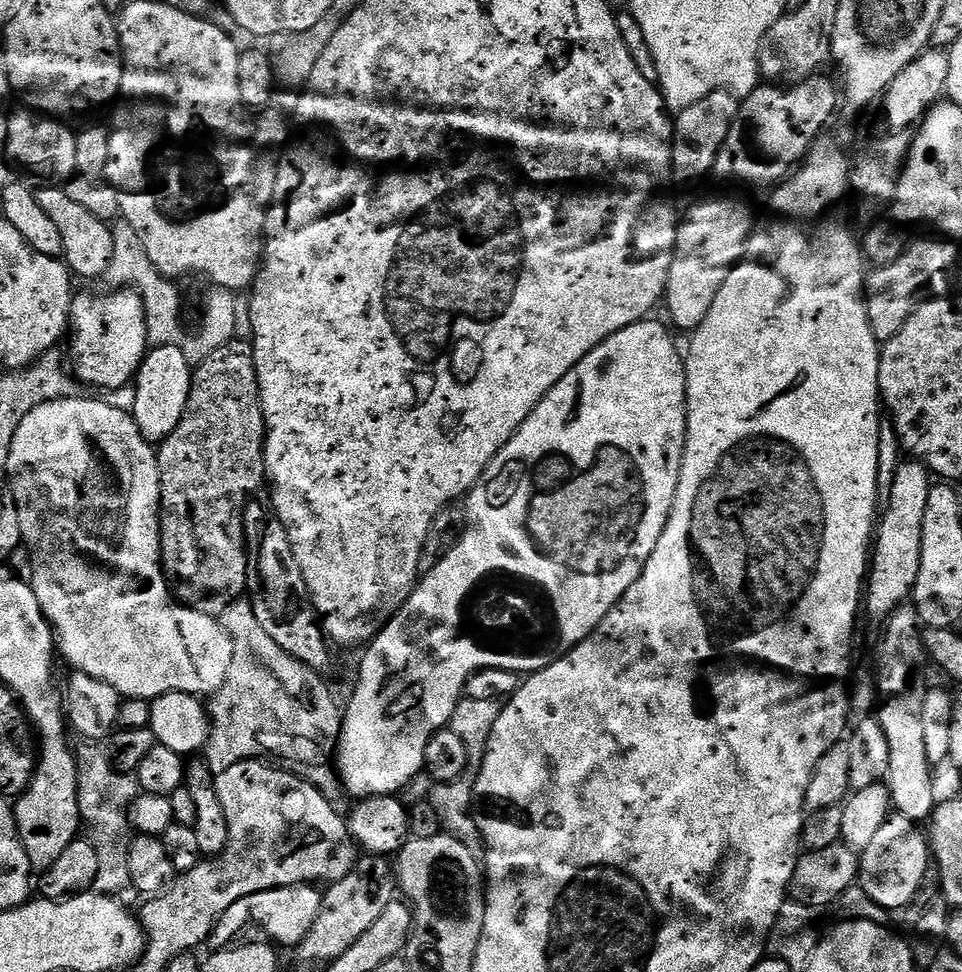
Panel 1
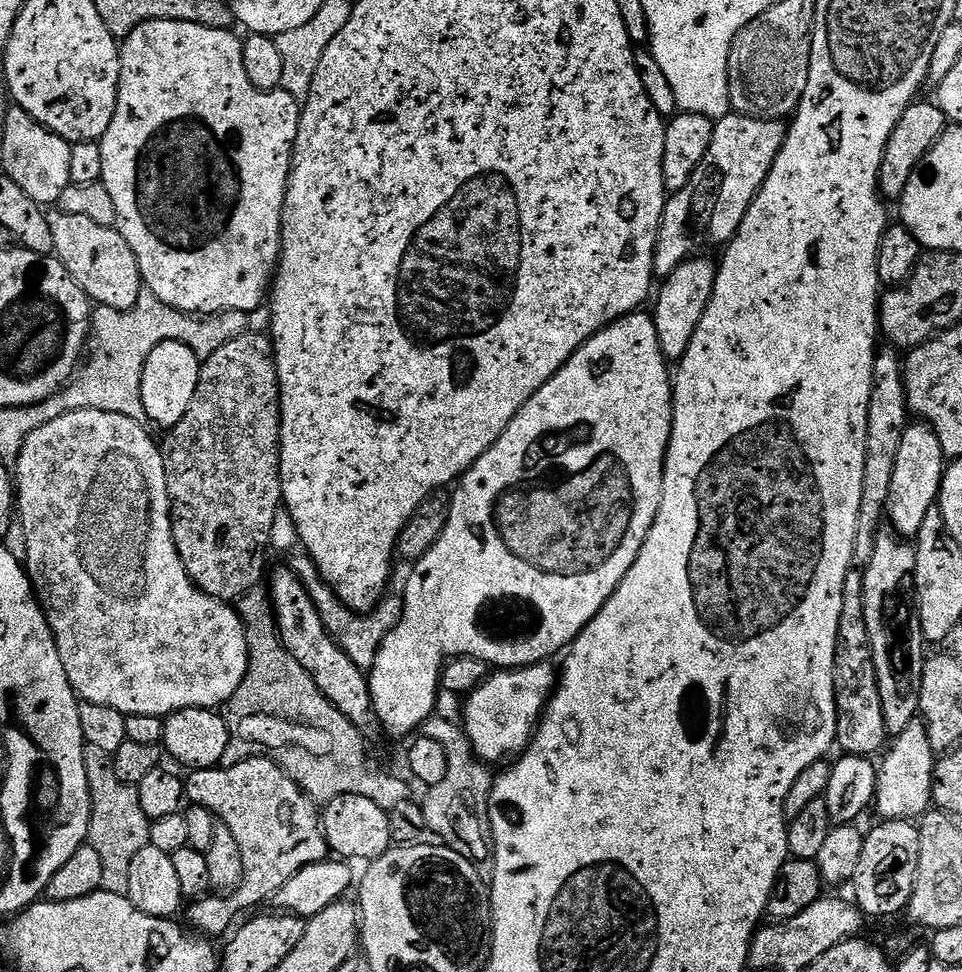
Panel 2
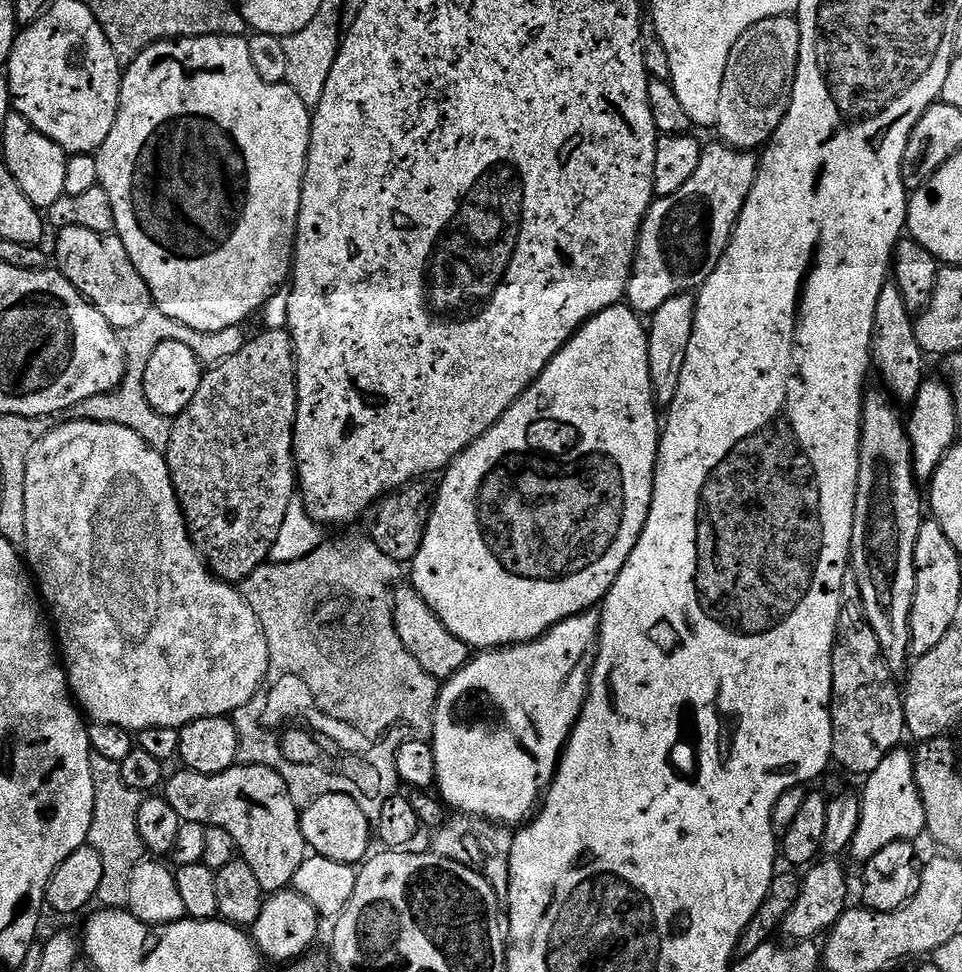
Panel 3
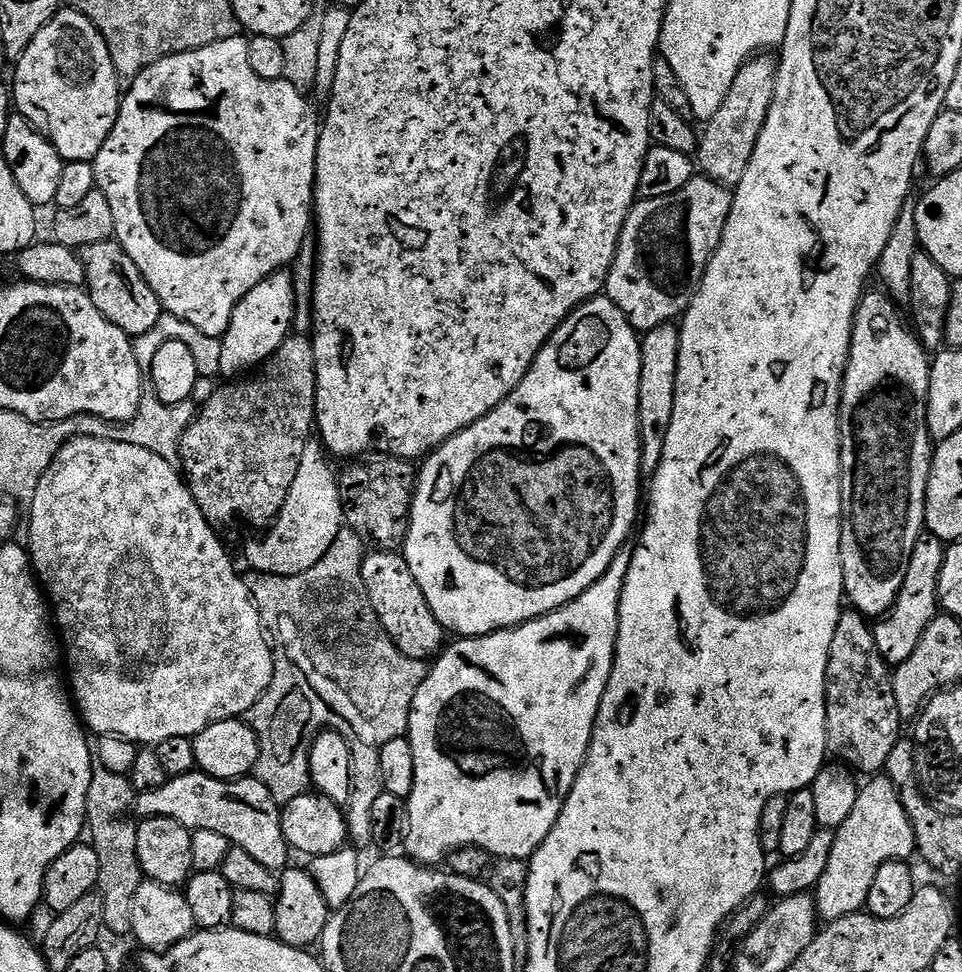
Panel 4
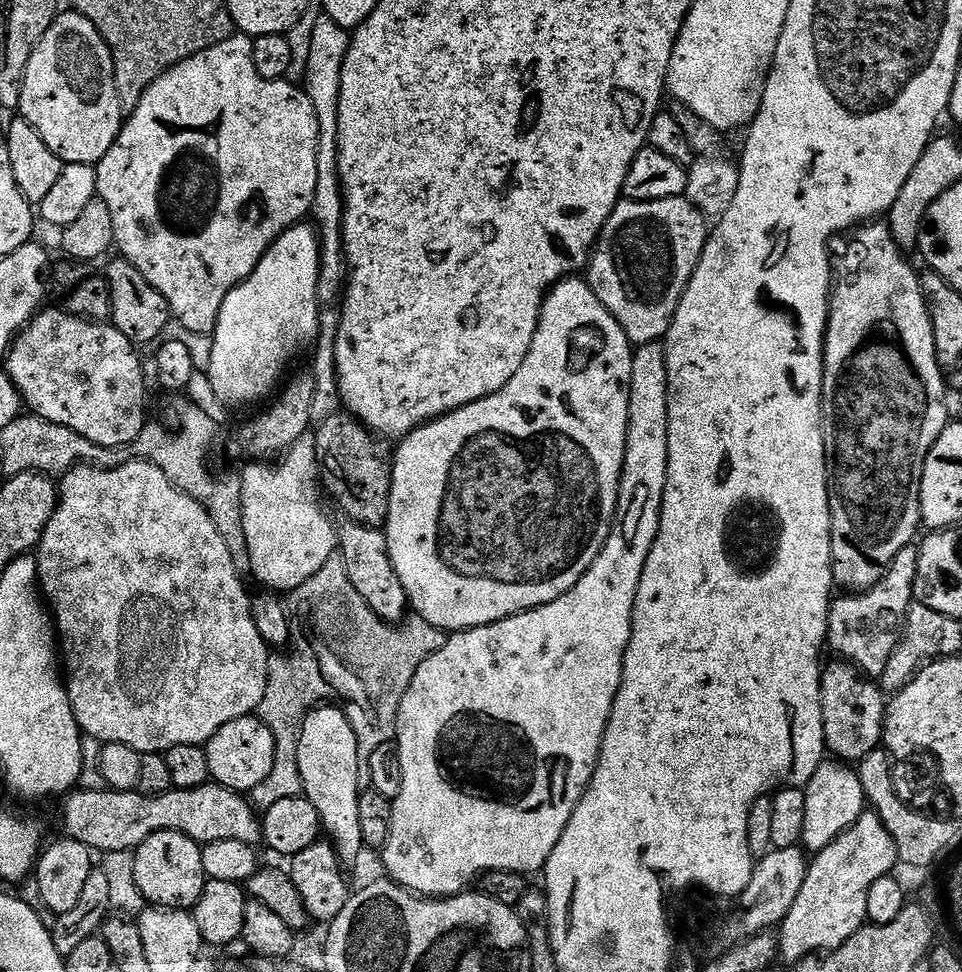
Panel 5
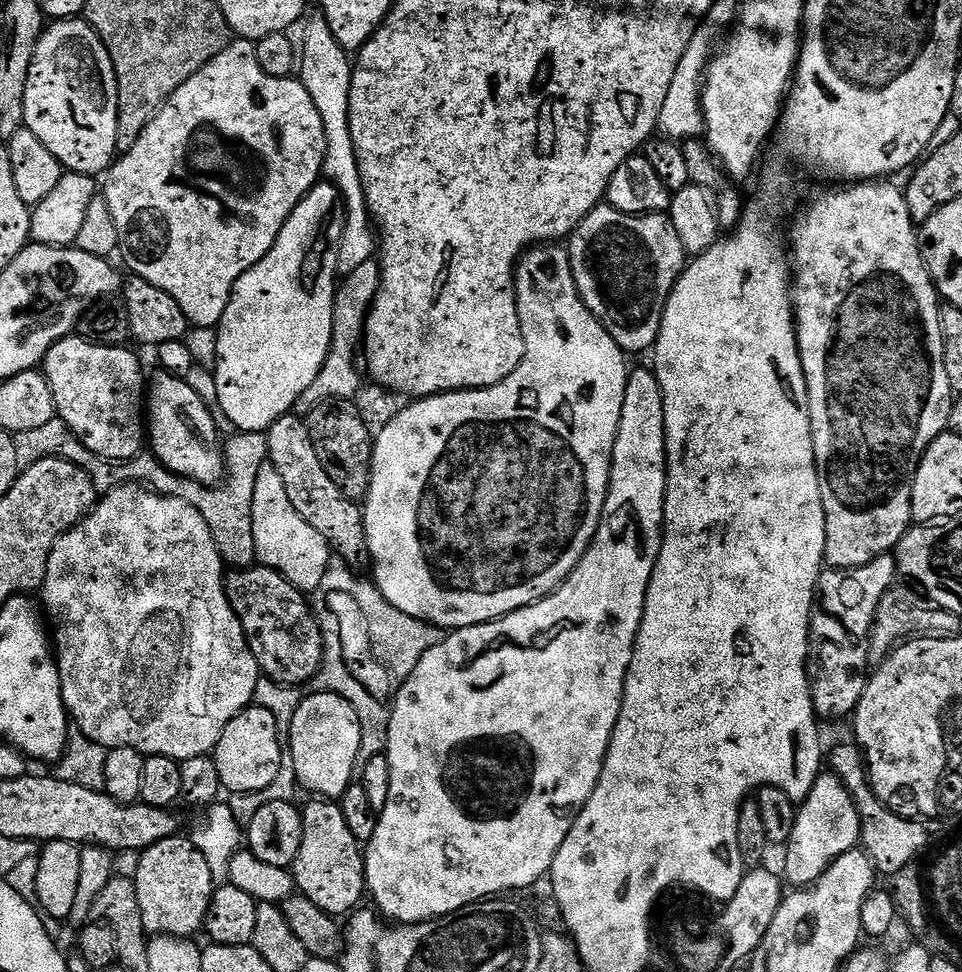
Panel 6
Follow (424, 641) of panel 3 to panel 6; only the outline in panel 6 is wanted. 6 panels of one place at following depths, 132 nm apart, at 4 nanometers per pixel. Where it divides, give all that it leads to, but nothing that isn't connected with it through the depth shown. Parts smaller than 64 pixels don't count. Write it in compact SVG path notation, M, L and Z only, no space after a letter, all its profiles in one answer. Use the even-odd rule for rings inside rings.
M289 414L278 418L268 429L268 463L272 464L286 486L291 505L298 510L310 524L325 538L328 547L349 568L360 570L369 563L368 543L364 529L364 513L357 501L346 497L334 484L333 479L323 470L318 455L314 452L314 443L307 433L307 426L301 417Z

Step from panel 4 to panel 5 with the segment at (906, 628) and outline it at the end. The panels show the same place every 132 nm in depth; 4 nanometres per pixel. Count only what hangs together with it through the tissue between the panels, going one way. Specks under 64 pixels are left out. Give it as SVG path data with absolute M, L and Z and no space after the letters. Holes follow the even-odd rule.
M915 543L907 544L902 550L898 550L898 558L890 562L888 572L867 592L859 594L844 594L844 597L833 599L831 608L828 609L828 639L827 651L833 652L833 657L847 662L859 668L865 676L878 678L882 670L886 668L886 662L890 662L890 654L898 646L904 630L904 619L908 617L908 611L914 603L914 582L918 578L918 554L919 547Z

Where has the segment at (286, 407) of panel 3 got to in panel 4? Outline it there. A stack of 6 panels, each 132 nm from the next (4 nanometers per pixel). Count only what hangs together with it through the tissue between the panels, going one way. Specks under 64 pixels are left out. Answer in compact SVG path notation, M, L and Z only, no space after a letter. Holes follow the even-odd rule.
M290 334L286 337L284 345L270 359L265 360L262 367L255 374L249 375L247 378L237 379L235 382L225 383L228 384L225 388L224 386L217 387L213 397L206 401L205 404L199 405L196 419L192 421L192 425L182 434L178 457L179 467L186 477L186 483L190 494L194 498L194 502L198 502L204 517L214 526L232 524L235 520L245 520L246 523L253 524L256 528L267 529L282 510L283 503L286 502L286 496L294 483L294 478L298 475L302 452L305 450L309 440L313 439L316 427L316 367L314 366L314 346L311 339L307 335L296 335Z

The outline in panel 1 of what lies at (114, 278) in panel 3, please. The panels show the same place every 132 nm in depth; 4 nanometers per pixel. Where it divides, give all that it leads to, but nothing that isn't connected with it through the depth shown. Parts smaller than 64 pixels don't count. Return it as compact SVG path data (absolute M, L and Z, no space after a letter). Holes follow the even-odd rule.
M40 186L35 189L35 194L38 198L38 206L46 210L47 216L54 221L54 226L58 226L58 231L62 233L62 250L64 251L62 259L68 265L68 270L73 277L80 279L81 276L84 280L92 280L95 276L103 277L107 273L114 254L111 227L105 221L94 218L90 210L76 205L70 199L70 194L64 192L63 187Z

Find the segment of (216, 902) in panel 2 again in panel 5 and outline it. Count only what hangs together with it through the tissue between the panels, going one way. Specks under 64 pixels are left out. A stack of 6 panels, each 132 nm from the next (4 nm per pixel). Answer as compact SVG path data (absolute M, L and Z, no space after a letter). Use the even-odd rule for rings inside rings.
M215 782L198 786L198 790L173 788L161 796L143 796L138 791L76 790L64 802L67 839L82 842L96 854L132 852L146 842L150 834L158 834L162 830L186 834L201 846L226 838L253 846L262 840L262 820L257 809L241 793L232 792Z

